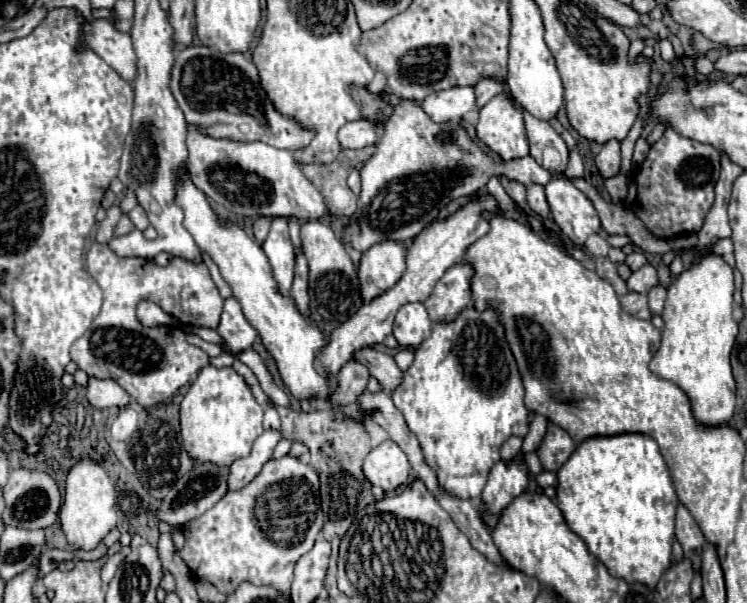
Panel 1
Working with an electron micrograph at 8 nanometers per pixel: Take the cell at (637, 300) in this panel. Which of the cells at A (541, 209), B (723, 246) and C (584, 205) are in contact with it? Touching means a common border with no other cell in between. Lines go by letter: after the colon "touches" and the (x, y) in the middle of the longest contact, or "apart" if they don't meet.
A: apart
B: apart
C: apart

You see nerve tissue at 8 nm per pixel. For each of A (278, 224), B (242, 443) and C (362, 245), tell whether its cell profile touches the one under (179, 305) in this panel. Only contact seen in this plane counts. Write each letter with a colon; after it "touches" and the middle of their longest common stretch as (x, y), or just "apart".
A: apart
B: touches (196, 376)
C: apart

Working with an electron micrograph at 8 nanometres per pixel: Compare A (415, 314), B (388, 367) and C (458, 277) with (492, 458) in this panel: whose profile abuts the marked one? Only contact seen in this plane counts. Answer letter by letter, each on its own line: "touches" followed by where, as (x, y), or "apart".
A: touches (426, 338)
B: touches (399, 383)
C: touches (453, 319)

